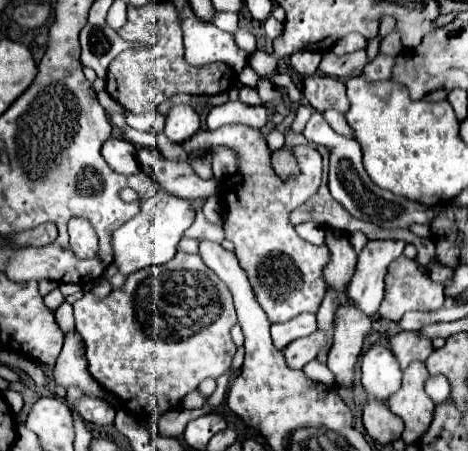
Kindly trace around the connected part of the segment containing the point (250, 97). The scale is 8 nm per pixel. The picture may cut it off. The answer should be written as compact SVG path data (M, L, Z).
M242 86L240 88L240 102L246 102L250 106L260 106L258 90L256 88L250 88L250 86Z

